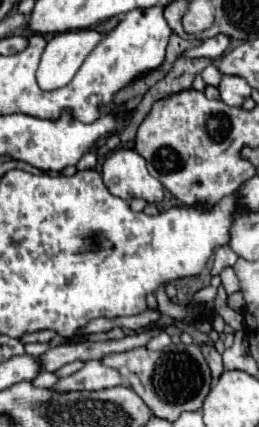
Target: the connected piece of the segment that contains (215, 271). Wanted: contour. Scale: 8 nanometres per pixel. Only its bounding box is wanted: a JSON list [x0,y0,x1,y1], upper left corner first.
[211,247,238,276]

